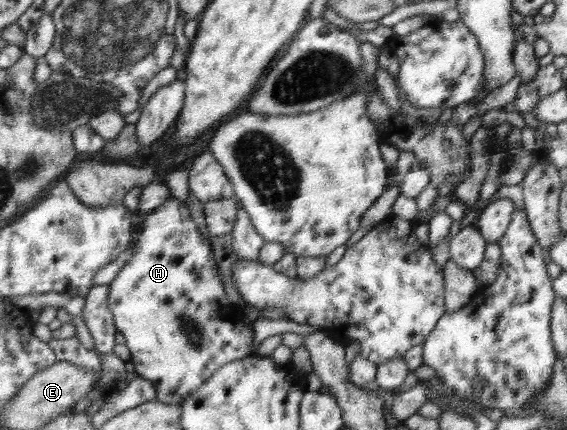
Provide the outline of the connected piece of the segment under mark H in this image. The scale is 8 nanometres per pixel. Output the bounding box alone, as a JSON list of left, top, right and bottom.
[108,197,254,405]

